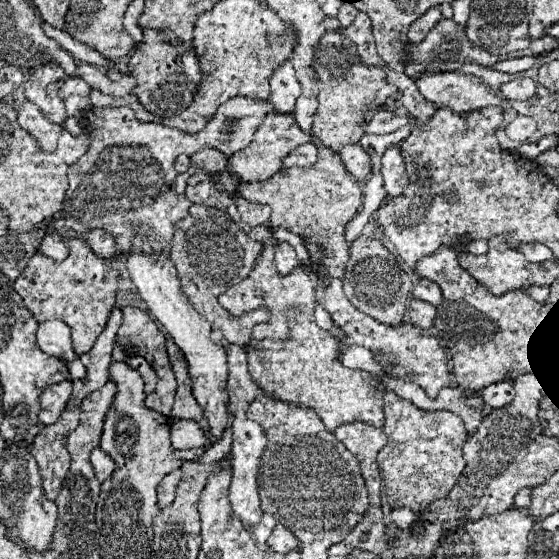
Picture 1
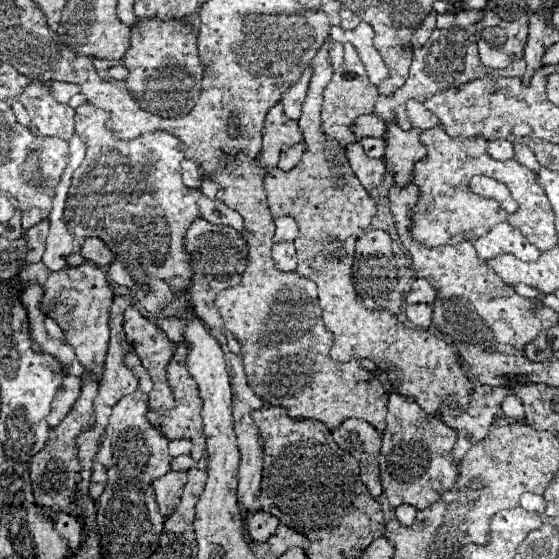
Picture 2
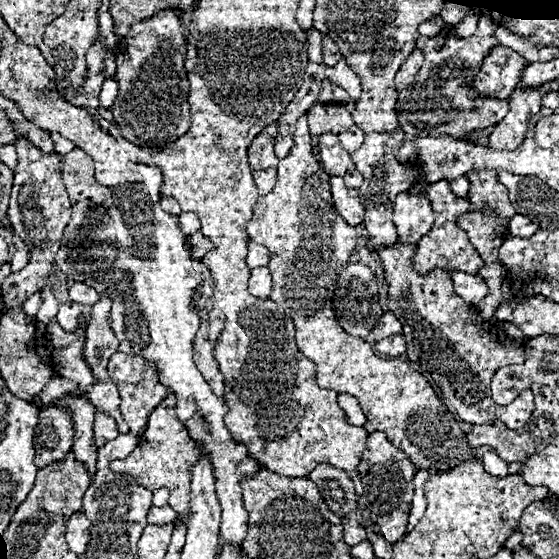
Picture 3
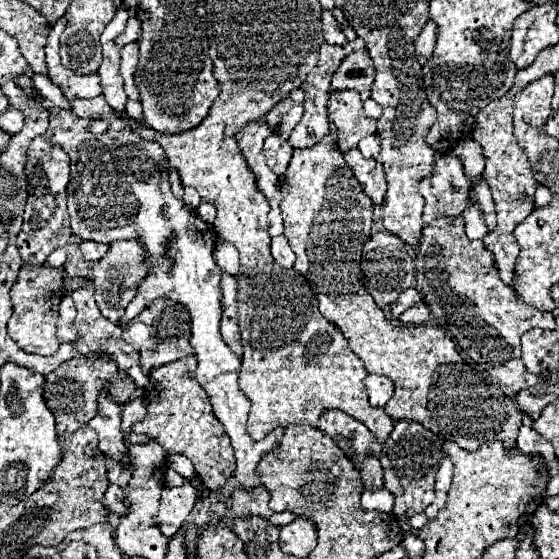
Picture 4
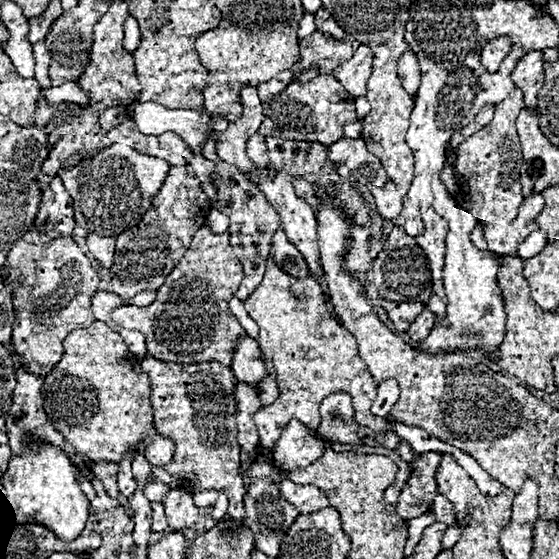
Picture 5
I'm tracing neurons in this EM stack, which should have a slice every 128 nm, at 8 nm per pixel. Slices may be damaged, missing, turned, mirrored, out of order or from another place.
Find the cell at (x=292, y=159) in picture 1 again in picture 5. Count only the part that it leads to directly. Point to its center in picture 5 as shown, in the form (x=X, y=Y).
(x=256, y=151)

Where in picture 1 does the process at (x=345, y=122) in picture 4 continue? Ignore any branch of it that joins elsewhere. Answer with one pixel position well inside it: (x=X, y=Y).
(x=384, y=122)

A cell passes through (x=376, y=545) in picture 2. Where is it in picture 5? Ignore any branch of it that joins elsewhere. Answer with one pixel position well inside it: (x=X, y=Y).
(x=431, y=544)

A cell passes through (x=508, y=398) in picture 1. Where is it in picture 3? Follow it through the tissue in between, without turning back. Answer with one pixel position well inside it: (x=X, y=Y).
(x=491, y=461)

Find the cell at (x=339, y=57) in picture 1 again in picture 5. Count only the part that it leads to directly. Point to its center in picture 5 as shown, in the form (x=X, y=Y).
(x=354, y=73)

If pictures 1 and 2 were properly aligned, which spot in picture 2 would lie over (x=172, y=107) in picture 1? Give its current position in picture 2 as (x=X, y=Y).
(x=172, y=107)

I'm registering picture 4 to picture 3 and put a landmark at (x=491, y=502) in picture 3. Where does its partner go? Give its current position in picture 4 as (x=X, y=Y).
(x=523, y=467)

